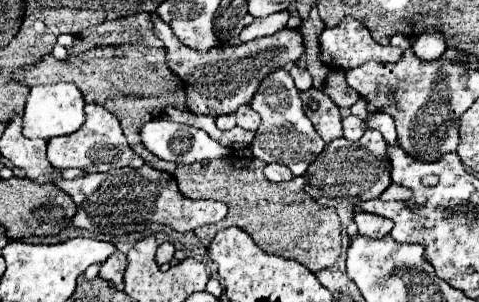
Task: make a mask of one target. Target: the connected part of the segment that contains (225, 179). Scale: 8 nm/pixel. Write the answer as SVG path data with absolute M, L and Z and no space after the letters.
M227 156L217 160L201 160L195 164L179 164L175 170L175 180L179 190L187 198L211 198L221 200L229 206L227 216L221 222L207 224L195 230L201 244L207 248L219 230L237 226L245 230L261 250L295 260L307 266L311 272L331 268L341 254L341 222L331 206L321 206L317 200L309 198L305 188L305 178L297 176L289 182L269 182L263 174L263 162L253 158L251 162L241 162L241 158Z

